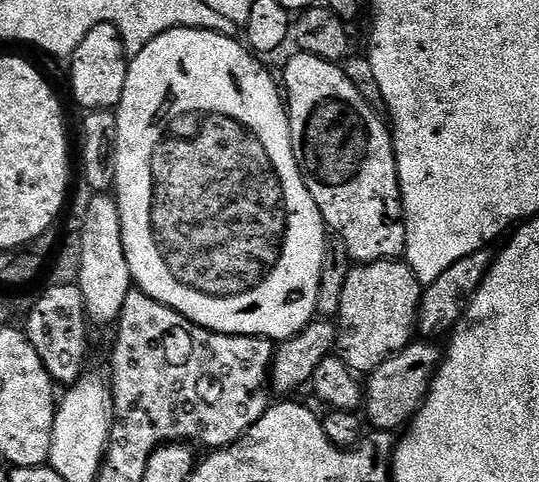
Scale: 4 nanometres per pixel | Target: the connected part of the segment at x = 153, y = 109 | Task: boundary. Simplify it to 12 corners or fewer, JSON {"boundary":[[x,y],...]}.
{"boundary":[[238,39],[129,60],[133,286],[225,335],[315,318],[328,228]]}

